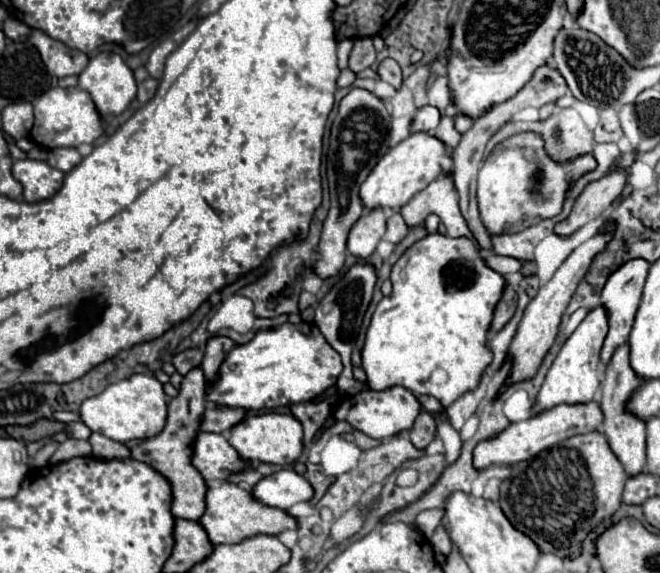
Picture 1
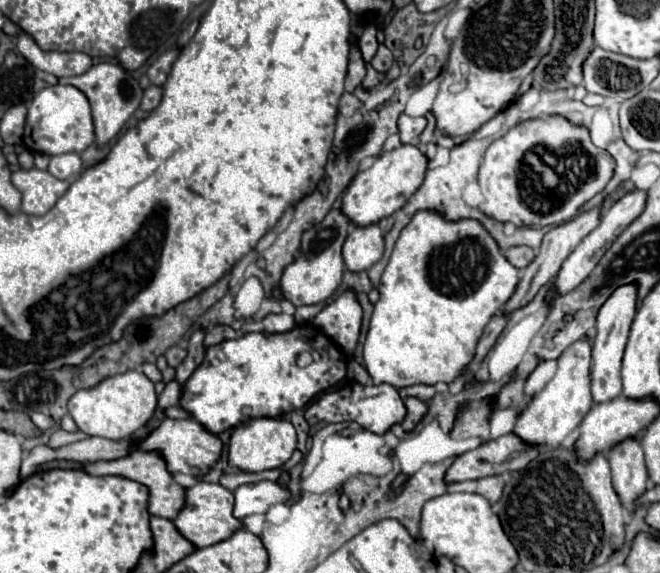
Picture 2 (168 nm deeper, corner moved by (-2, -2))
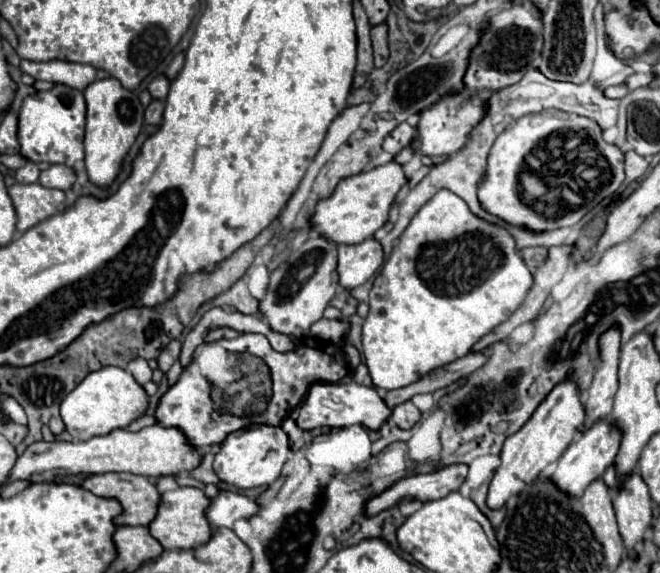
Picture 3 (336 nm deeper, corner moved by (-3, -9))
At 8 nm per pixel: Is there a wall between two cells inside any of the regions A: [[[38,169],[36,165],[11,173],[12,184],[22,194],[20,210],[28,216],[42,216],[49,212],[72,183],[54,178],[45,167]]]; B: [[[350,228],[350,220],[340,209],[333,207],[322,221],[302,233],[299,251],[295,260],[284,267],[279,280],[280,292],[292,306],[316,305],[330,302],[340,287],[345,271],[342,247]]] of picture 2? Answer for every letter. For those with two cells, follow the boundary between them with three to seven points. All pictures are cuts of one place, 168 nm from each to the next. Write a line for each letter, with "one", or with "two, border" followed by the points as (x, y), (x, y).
A: one
B: one

